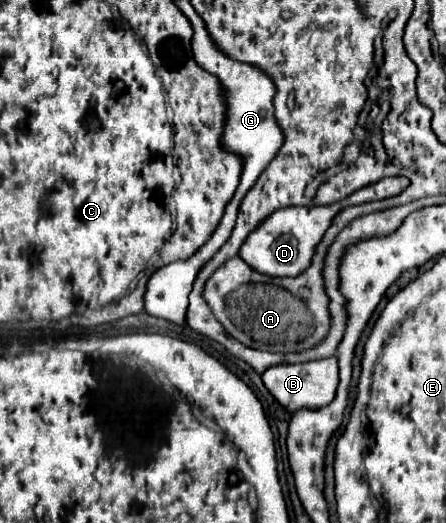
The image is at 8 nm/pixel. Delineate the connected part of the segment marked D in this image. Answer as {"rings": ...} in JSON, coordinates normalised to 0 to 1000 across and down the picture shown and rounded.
{"rings":[[[859,340],[841,352],[827,352],[809,359],[805,367],[738,390],[738,394],[657,394],[657,398],[630,398],[617,402],[585,424],[549,459],[549,467],[536,478],[536,489],[576,520],[599,528],[666,528],[675,516],[684,516],[697,501],[697,489],[706,482],[706,467],[724,455],[724,444],[738,436],[747,413],[765,405],[778,394],[818,390],[836,382],[859,382],[899,371],[917,356],[917,340]]]}

